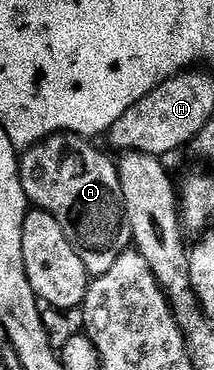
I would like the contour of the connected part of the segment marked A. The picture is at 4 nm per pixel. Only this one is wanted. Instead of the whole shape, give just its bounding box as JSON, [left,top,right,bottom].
[19,135,133,277]

